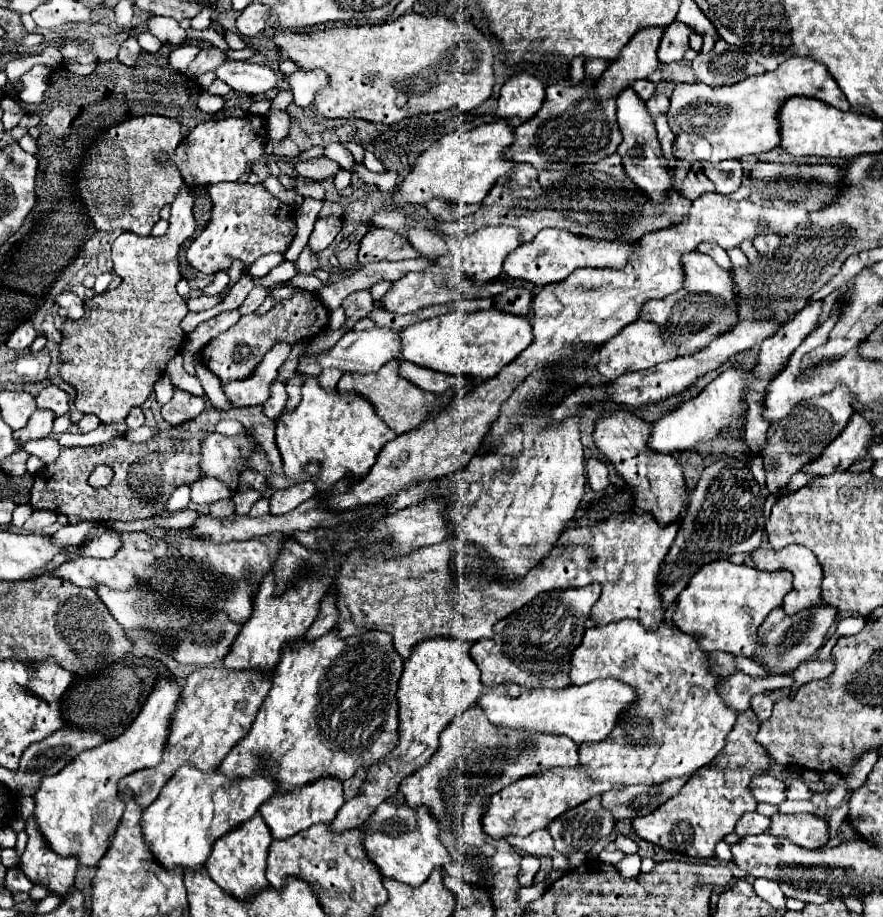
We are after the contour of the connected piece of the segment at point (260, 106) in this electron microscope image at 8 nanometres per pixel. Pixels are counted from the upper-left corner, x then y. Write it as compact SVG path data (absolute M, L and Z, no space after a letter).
M261 98L261 100L255 100L251 106L249 106L249 114L255 114L255 116L267 116L269 108L271 108L271 102L269 98Z

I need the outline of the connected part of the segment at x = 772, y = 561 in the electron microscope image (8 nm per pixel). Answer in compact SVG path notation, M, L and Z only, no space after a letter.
M793 544L793 546L787 546L785 550L757 550L751 554L753 556L753 564L757 570L789 570L793 574L793 590L785 596L783 600L783 608L785 612L799 612L803 608L809 608L809 606L817 606L821 604L821 578L823 578L823 572L821 572L821 566L817 562L817 556L811 554L811 550L807 546L801 546L801 544Z

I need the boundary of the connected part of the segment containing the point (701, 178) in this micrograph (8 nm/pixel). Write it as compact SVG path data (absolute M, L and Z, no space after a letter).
M691 166L687 178L681 186L681 194L689 200L695 200L701 194L713 192L713 190L715 190L715 186L713 186L713 182L709 182L709 178L705 178L705 172L699 166Z

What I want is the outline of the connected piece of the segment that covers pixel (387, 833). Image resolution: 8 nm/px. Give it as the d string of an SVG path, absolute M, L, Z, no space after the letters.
M383 802L369 818L369 832L363 846L383 876L395 878L407 886L421 886L435 868L451 864L451 854L441 842L441 826L427 806L413 810L407 802Z

